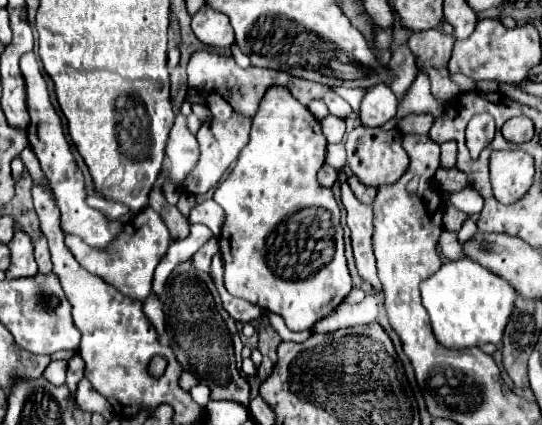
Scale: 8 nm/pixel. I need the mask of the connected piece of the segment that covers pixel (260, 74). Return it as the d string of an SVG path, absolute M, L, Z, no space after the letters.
M197 50L191 54L191 60L189 60L189 86L195 88L195 90L205 90L205 92L219 92L235 110L247 114L247 116L253 116L261 104L261 98L265 96L265 92L271 88L271 86L287 86L293 94L295 100L299 100L303 106L309 106L311 100L315 98L321 98L325 100L327 108L331 110L331 114L339 116L339 118L345 118L349 116L353 110L351 106L339 98L329 86L323 86L319 82L307 82L303 78L297 78L297 76L291 76L287 72L277 72L277 70L269 70L269 68L239 68L235 64L235 60L231 56L223 56L223 54L217 54L217 52L211 52L211 50Z

